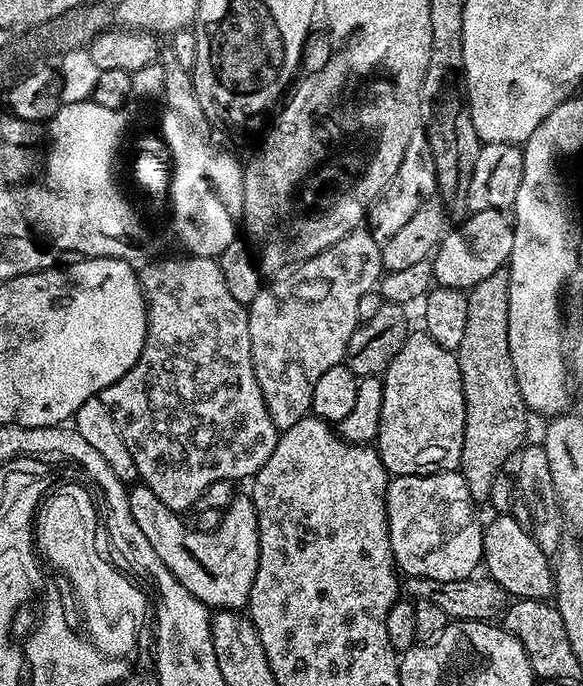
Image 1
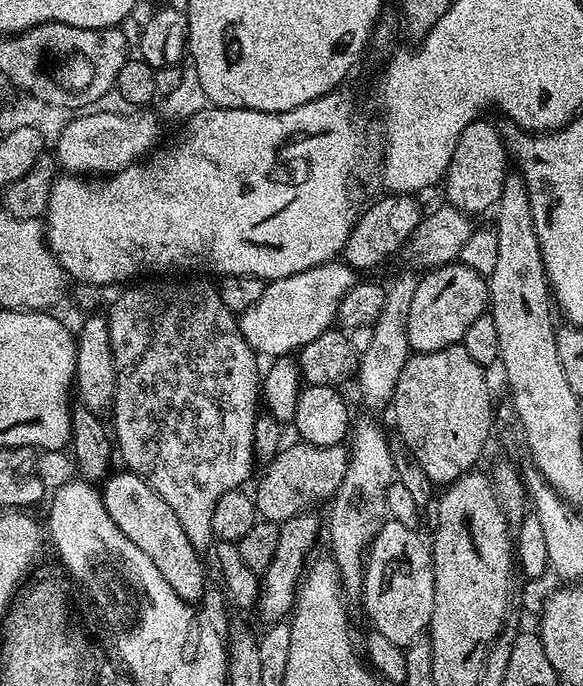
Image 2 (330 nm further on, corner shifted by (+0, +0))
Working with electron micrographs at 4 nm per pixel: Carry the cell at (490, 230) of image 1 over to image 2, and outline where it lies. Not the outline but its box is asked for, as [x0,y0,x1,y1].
[406,262,489,353]

